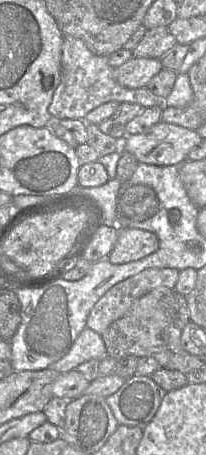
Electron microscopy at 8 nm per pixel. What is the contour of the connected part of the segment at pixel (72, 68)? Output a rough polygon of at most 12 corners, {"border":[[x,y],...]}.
{"border":[[64,36],[48,111],[81,119],[109,101],[166,107],[146,87],[121,86],[106,56]]}

